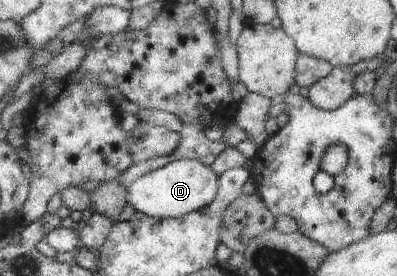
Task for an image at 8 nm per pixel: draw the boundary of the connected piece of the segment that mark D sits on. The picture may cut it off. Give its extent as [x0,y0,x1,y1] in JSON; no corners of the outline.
[127,160,219,219]

